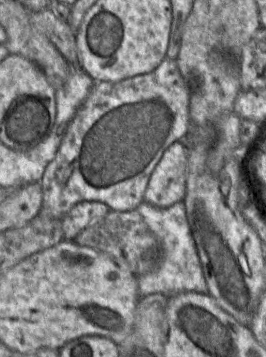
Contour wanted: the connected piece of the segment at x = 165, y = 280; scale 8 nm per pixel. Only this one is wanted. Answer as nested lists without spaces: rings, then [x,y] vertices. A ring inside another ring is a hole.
[[[143,201],[136,208],[149,230],[159,241],[163,250],[163,261],[160,267],[145,275],[136,276],[139,298],[154,293],[173,296],[181,292],[196,292],[208,294],[207,284],[202,272],[202,266],[186,217],[183,201],[167,208],[159,208]]]

